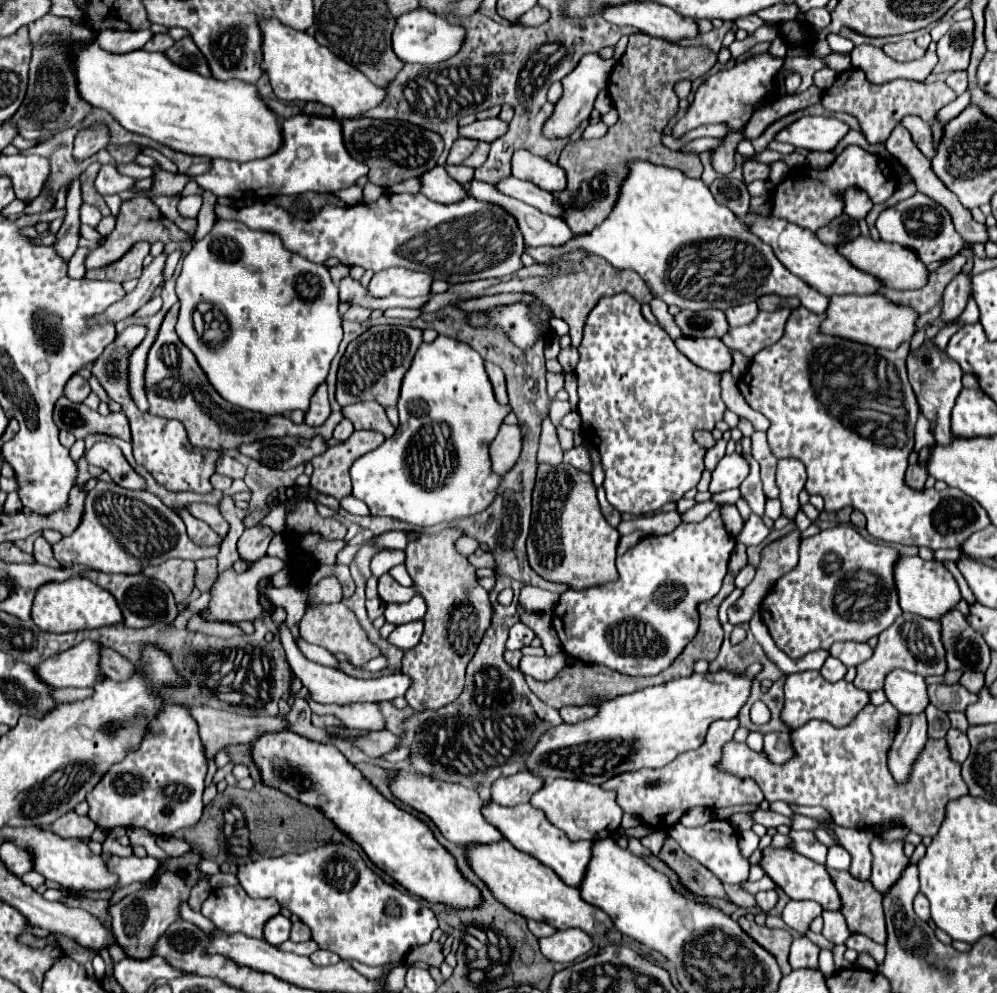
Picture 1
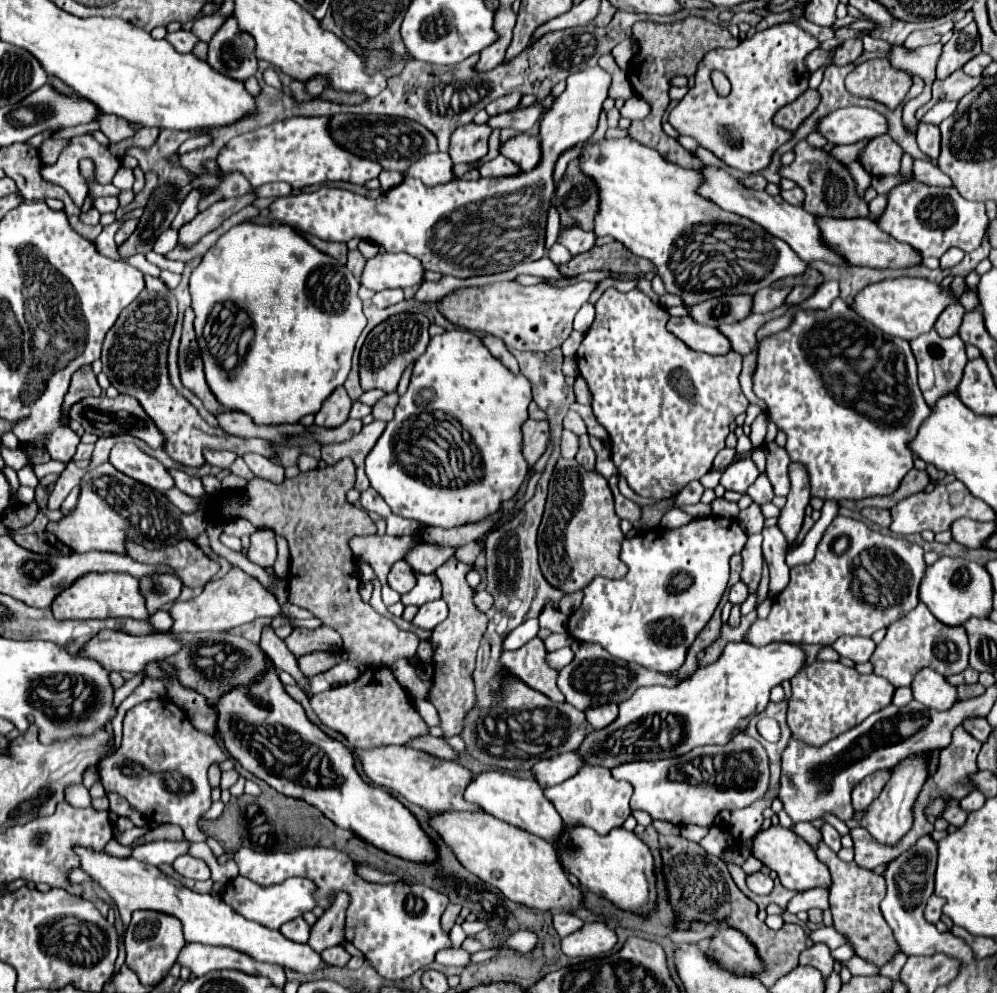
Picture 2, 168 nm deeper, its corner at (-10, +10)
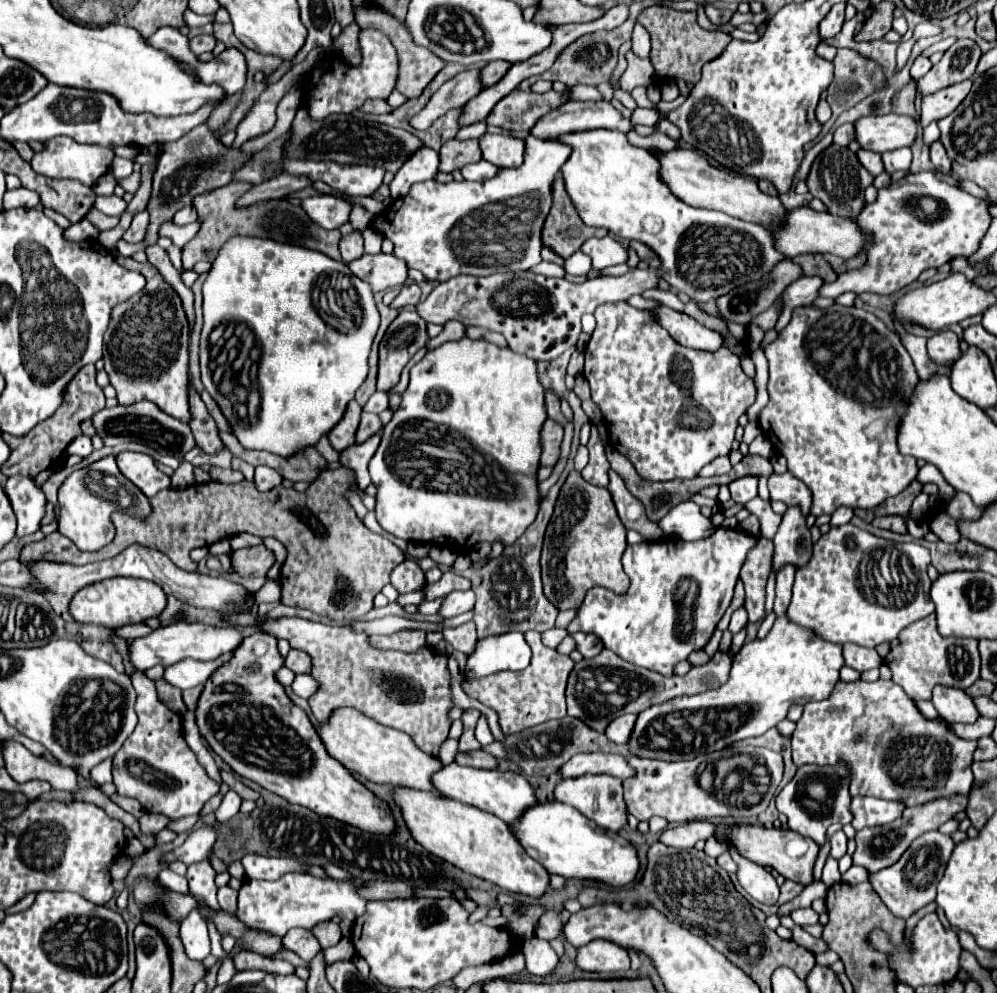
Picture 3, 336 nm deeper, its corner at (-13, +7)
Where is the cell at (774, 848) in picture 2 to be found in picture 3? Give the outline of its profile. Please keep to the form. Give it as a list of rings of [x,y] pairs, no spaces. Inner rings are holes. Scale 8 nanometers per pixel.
[[[719,825],[717,829],[717,837],[719,839],[729,839],[735,843],[737,851],[763,867],[773,867],[779,875],[783,875],[789,881],[811,885],[813,879],[813,867],[819,855],[819,845],[815,845],[815,841],[799,835],[799,833],[791,833],[791,829],[767,829],[763,825],[741,825],[741,827],[731,827],[731,825]]]

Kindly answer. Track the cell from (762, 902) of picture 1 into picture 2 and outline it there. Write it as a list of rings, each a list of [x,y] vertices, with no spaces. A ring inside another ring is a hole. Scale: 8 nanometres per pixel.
[[[756,872],[756,874],[748,874],[746,876],[746,886],[754,892],[754,894],[770,894],[774,888],[774,882],[770,876]]]

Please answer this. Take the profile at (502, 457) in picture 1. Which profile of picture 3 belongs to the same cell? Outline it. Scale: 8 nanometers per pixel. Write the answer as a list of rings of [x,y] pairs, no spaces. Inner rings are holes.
[[[547,419],[541,427],[541,465],[553,467],[557,463],[561,439],[563,439],[563,427],[553,419]]]

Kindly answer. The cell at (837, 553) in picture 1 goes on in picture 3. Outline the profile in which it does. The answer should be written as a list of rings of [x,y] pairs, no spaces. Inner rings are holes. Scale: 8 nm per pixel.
[[[851,523],[831,527],[829,533],[821,535],[821,539],[813,545],[813,555],[809,563],[799,567],[795,573],[793,599],[787,607],[787,619],[791,623],[811,629],[823,641],[839,645],[851,641],[865,647],[877,647],[883,641],[893,641],[903,627],[933,613],[933,601],[929,597],[931,579],[927,577],[929,561],[929,551],[919,543],[889,543],[887,539],[875,537],[869,531],[863,531]]]

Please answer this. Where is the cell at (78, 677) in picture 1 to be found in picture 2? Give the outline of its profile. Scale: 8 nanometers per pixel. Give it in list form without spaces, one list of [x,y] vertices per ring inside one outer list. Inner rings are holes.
[[[102,630],[96,638],[92,638],[88,642],[88,646],[84,648],[84,652],[80,652],[80,656],[88,656],[88,658],[100,662],[110,672],[134,672],[134,674],[140,674],[140,672],[144,672],[144,666],[148,666],[150,662],[170,658],[170,656],[174,656],[178,652],[180,652],[180,642],[176,642],[174,636],[166,636],[166,634],[132,636],[132,634],[118,632],[118,630]]]

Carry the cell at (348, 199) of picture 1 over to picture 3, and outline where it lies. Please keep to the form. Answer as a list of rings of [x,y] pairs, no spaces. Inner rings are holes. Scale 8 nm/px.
[[[429,147],[419,149],[419,153],[413,153],[403,165],[403,169],[399,169],[395,179],[389,183],[391,199],[405,197],[411,185],[435,179],[437,173],[439,173],[439,153]]]

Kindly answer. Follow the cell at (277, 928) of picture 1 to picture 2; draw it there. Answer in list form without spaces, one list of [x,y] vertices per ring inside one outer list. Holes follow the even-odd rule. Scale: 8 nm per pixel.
[[[294,918],[292,922],[282,924],[282,926],[280,926],[280,932],[282,932],[286,938],[290,938],[290,940],[294,940],[294,942],[300,942],[300,944],[306,944],[308,938],[310,938],[310,926],[306,924],[304,918]]]

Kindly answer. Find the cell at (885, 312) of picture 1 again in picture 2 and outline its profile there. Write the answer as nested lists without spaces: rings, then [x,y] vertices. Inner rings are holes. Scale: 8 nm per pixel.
[[[894,278],[884,280],[878,284],[866,286],[854,302],[854,310],[868,322],[872,322],[882,332],[912,340],[924,332],[930,332],[934,328],[934,322],[944,312],[946,306],[956,304],[958,296],[950,288],[942,288],[938,282],[926,280],[926,278]]]

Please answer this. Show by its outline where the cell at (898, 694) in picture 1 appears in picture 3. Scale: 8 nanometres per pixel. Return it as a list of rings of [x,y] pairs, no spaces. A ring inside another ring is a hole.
[[[935,685],[931,697],[939,717],[951,723],[971,723],[979,717],[973,699],[963,689],[953,689],[945,685]]]

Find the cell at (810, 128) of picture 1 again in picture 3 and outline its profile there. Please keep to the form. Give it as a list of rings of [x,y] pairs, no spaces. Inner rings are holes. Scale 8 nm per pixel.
[[[867,115],[859,117],[855,123],[855,141],[861,149],[869,149],[875,153],[893,151],[899,147],[911,147],[915,141],[917,125],[913,117],[907,115]]]

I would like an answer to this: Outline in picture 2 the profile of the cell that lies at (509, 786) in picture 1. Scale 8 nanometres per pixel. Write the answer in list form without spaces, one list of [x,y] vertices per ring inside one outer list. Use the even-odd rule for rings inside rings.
[[[568,752],[568,754],[560,754],[556,758],[546,758],[542,762],[538,762],[534,766],[534,774],[536,780],[542,788],[560,784],[568,778],[572,778],[574,774],[578,774],[578,770],[586,766],[586,762],[580,762],[580,754],[576,752]]]

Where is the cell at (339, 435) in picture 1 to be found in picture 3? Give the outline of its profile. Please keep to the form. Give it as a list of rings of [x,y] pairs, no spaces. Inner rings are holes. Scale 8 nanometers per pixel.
[[[375,391],[375,393],[369,397],[369,401],[365,403],[363,411],[369,411],[369,413],[381,413],[381,411],[387,409],[387,401],[389,401],[387,393],[383,393],[383,391]]]

